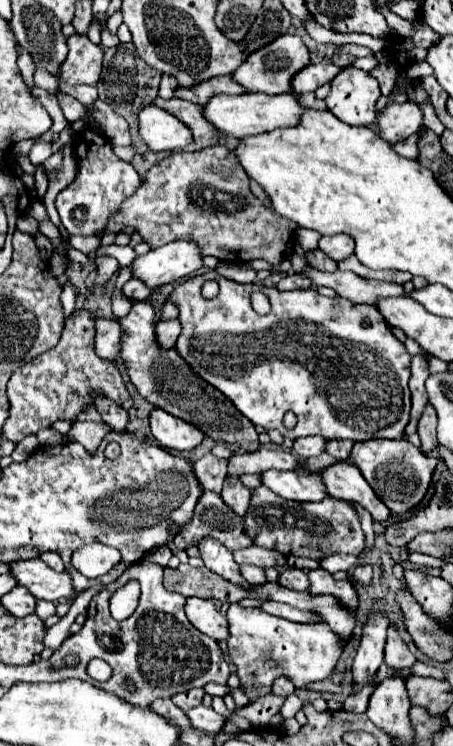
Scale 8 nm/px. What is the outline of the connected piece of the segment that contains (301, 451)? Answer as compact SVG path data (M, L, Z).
M304 436L304 438L298 438L294 440L294 454L302 460L310 458L310 456L318 456L322 454L326 446L326 440L322 440L322 436Z

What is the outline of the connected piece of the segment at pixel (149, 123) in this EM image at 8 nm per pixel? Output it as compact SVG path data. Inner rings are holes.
M148 104L138 114L138 132L154 152L184 150L192 142L188 126L154 104Z

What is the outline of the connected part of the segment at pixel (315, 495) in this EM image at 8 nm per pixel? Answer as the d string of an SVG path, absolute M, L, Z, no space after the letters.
M266 470L260 474L262 484L270 488L274 494L296 500L296 502L318 502L326 496L326 488L318 474L300 476L298 472L282 472L282 470Z

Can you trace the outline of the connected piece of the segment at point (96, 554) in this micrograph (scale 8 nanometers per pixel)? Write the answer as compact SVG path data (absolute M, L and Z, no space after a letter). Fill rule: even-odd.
M100 542L85 545L74 551L71 556L72 566L88 578L97 578L108 573L121 560L118 550ZM104 565L109 565L109 567L104 567Z

